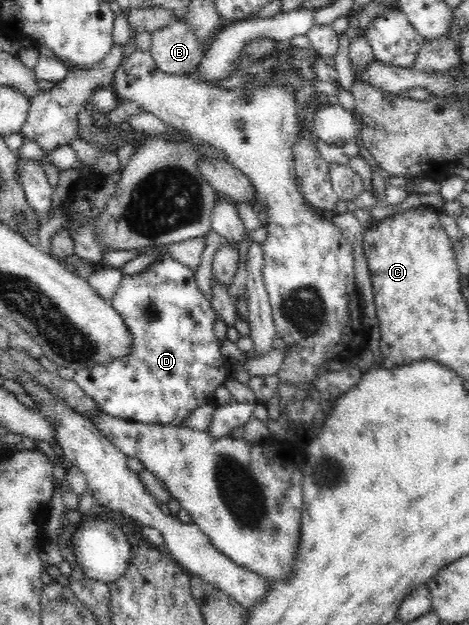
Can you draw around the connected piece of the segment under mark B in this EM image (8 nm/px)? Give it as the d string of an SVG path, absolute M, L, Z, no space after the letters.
M176 19L151 31L151 41L149 52L156 68L174 76L192 75L203 61L207 47L196 39L186 22Z

